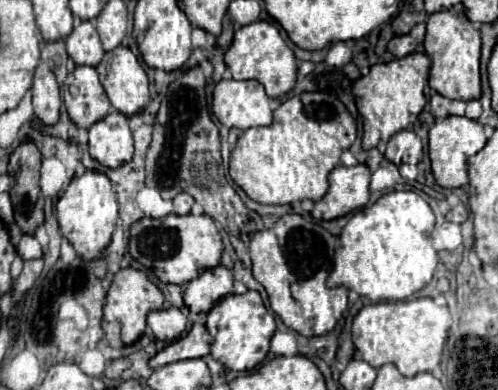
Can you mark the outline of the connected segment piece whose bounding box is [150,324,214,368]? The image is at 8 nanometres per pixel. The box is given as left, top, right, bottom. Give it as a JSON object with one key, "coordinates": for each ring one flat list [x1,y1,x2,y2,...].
{"coordinates":[[194,324,192,330,186,336,174,340,162,352,158,352,150,360,150,366,158,368,158,366,164,366,164,364,170,364,170,362,178,362,178,360,208,356,212,342,214,342,214,338,206,330,206,326,204,324]]}

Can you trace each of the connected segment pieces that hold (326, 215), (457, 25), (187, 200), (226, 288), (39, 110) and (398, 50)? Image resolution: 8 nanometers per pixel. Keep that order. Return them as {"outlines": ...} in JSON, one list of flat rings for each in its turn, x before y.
{"outlines":[[[366,164,336,166,330,176,330,188,312,210,314,220,334,220,368,204,370,168]],[[458,4,450,10,436,12,426,22,424,50,430,58,430,88,446,98,456,100,478,100,480,98,480,32,472,22,468,22,463,5]],[[180,192,180,194,174,198,174,212,176,212,178,216,184,216,184,214,190,212,192,204,194,204,194,198,192,198,190,194,186,194,186,192]],[[226,266,206,270,184,288,184,304,190,312,210,312,210,308,224,296,232,294,234,276]],[[52,72,44,78,34,80,34,84,32,84,32,106,34,106,34,116,44,126,54,126,58,122,62,98,60,98,60,88,58,88,56,76]],[[406,34,406,36,394,36,394,38,388,42,388,52,390,52,392,56,396,56,396,58,402,58,402,56,406,56,406,54,416,52,416,46,418,46,418,42,416,42,410,34]]]}

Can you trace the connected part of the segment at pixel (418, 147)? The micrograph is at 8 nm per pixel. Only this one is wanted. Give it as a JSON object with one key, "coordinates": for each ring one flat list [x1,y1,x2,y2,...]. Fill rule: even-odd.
{"coordinates":[[404,130,402,134,394,134,386,148,386,158,396,164,418,164,422,160,422,144,412,134,412,130]]}

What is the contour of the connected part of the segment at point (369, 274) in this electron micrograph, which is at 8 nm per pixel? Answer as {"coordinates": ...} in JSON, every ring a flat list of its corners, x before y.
{"coordinates":[[416,191,382,194,372,206,358,210,340,232,340,248,334,256,328,286,346,286,372,302,410,298,432,280,438,264,430,238,432,230,434,212]]}

